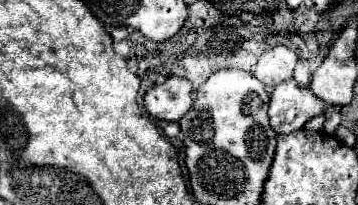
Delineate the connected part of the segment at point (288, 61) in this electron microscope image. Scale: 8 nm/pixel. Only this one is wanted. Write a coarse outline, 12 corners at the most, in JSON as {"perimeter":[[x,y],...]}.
{"perimeter":[[285,45],[261,53],[255,77],[269,89],[293,77],[297,53]]}

